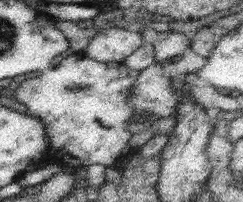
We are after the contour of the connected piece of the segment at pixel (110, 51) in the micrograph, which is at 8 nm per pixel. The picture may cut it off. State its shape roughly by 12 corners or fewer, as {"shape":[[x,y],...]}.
{"shape":[[105,29],[85,55],[123,63],[143,43],[140,32]]}

